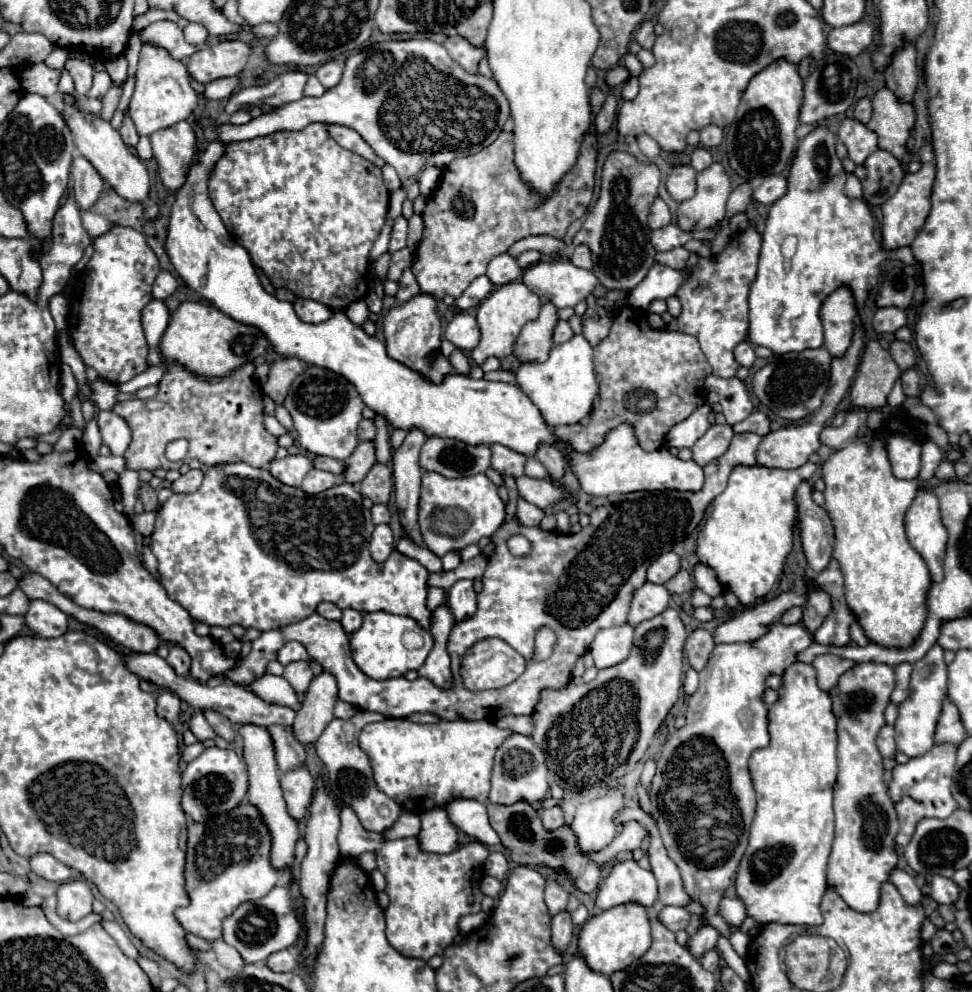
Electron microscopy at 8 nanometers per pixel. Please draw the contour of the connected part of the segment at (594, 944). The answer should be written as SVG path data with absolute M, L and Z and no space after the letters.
M625 903L617 905L613 909L601 911L599 915L593 915L579 933L579 949L587 961L587 965L593 971L599 971L603 975L611 975L615 971L621 971L629 967L633 961L637 961L651 945L651 917L649 909L637 903Z

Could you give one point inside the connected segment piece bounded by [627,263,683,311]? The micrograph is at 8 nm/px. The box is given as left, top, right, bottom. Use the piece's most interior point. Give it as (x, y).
(662, 282)

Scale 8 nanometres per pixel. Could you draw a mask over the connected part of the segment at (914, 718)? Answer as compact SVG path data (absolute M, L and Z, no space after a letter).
M933 645L929 653L913 665L909 697L899 705L899 717L895 721L895 743L897 749L907 757L925 755L933 747L933 733L937 725L937 717L941 713L941 705L947 691L947 665L943 661L943 649Z

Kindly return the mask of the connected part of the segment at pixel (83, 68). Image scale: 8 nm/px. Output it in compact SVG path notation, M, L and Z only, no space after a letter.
M69 59L65 63L65 67L69 69L69 73L73 77L77 95L87 95L87 91L91 89L91 81L93 81L93 67L83 61L77 61L77 59Z

